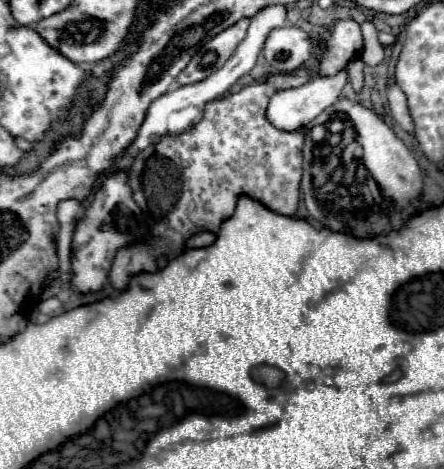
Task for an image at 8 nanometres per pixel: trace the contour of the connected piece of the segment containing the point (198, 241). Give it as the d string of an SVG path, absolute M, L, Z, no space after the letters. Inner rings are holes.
M202 231L202 233L196 233L194 237L190 237L190 241L186 241L186 249L208 247L208 245L212 245L214 241L216 241L216 235L214 235L214 233L206 233L206 231Z

